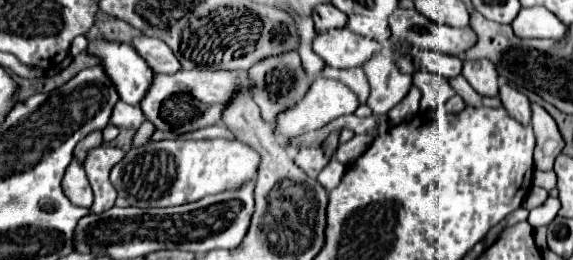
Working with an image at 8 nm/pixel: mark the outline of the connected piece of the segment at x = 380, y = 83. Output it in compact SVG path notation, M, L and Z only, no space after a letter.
M376 53L362 65L368 83L370 83L370 97L366 105L376 115L386 115L392 107L396 107L412 87L412 75L404 75L394 55Z

